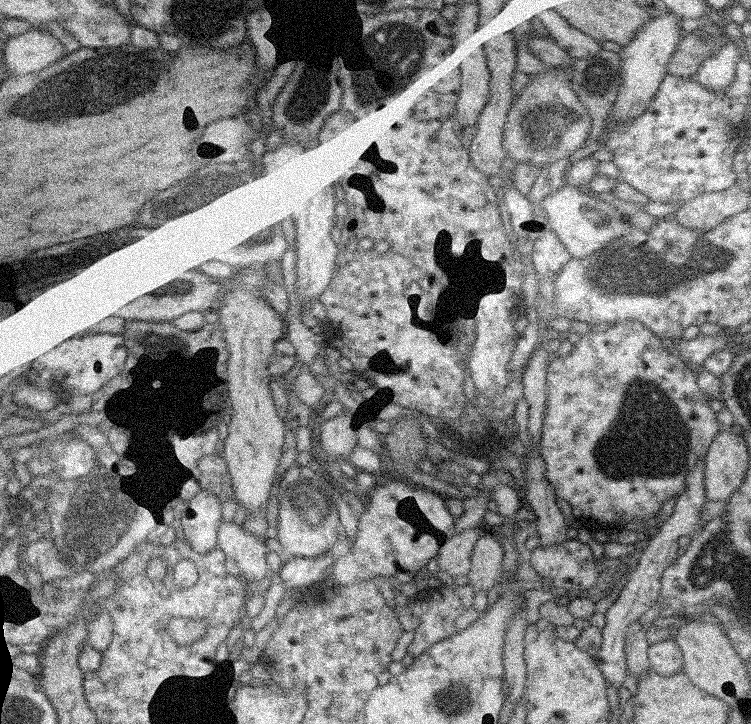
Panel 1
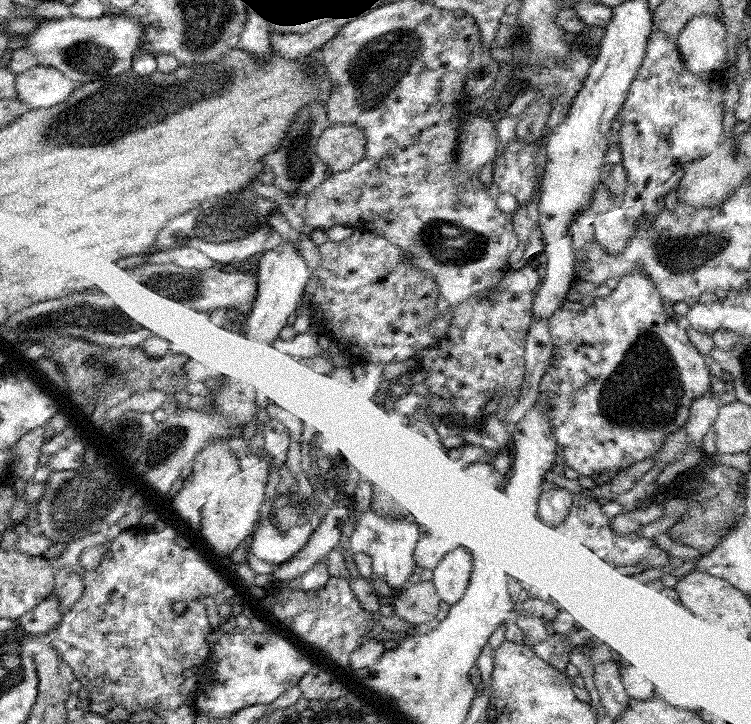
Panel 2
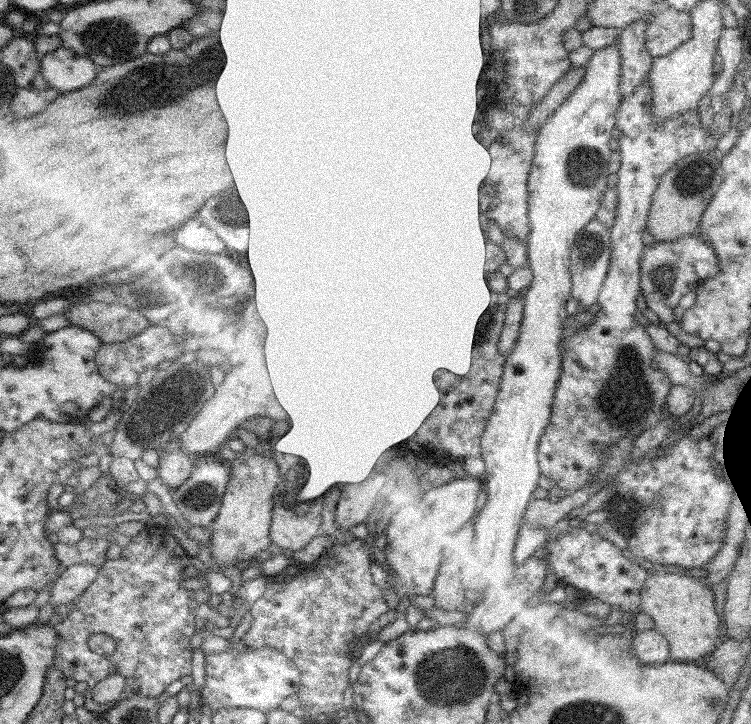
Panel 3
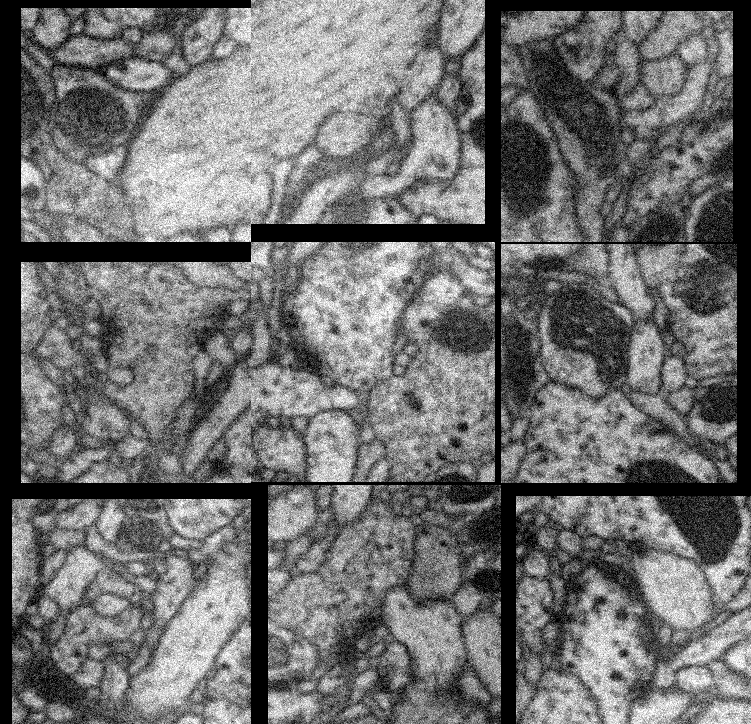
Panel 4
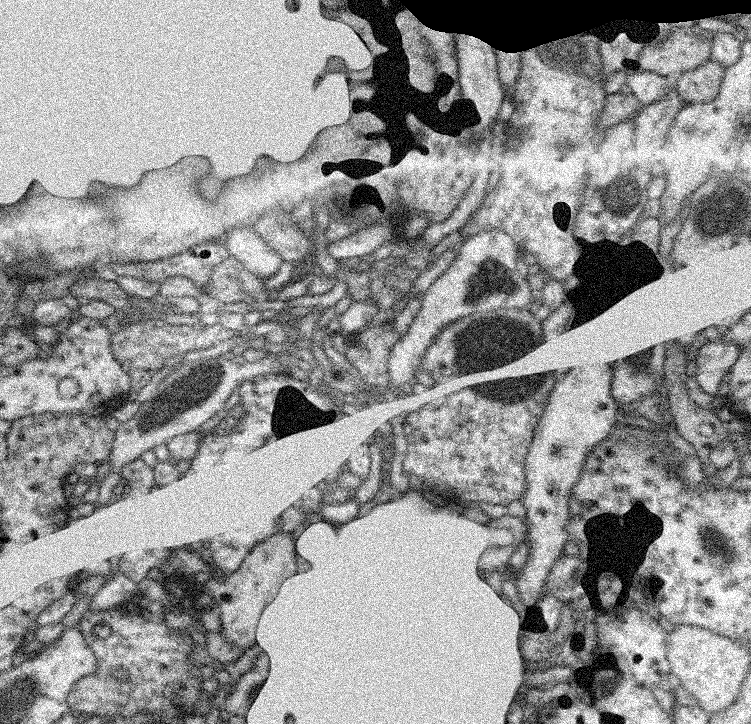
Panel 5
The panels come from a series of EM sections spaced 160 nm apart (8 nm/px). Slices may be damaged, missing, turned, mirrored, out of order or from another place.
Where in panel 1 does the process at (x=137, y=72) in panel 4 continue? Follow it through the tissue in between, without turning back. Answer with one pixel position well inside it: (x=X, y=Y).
(x=33, y=52)

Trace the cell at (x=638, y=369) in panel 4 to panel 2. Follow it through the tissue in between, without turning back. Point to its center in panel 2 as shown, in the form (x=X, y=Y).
(x=686, y=253)

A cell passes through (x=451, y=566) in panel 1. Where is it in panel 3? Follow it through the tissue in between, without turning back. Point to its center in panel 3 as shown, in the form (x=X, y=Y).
(x=448, y=508)

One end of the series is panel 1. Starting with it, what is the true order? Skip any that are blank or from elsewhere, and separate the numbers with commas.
1, 2, 3, 5, 4

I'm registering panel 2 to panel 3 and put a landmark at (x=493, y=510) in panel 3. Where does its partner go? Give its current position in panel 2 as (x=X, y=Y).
(x=517, y=493)

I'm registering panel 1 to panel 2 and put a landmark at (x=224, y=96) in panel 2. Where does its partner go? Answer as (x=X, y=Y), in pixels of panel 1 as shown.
(x=231, y=65)

